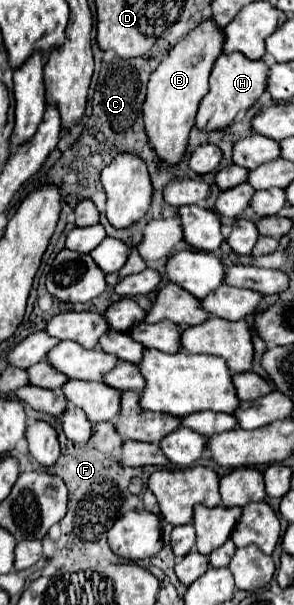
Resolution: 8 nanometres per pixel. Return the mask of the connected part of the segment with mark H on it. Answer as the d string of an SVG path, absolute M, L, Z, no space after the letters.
M223 53L213 65L213 71L209 77L209 93L199 103L195 127L199 131L227 129L239 111L247 111L263 95L265 83L267 83L267 69L269 67L261 59L251 61L251 59L243 57L241 53L229 53L229 55Z

